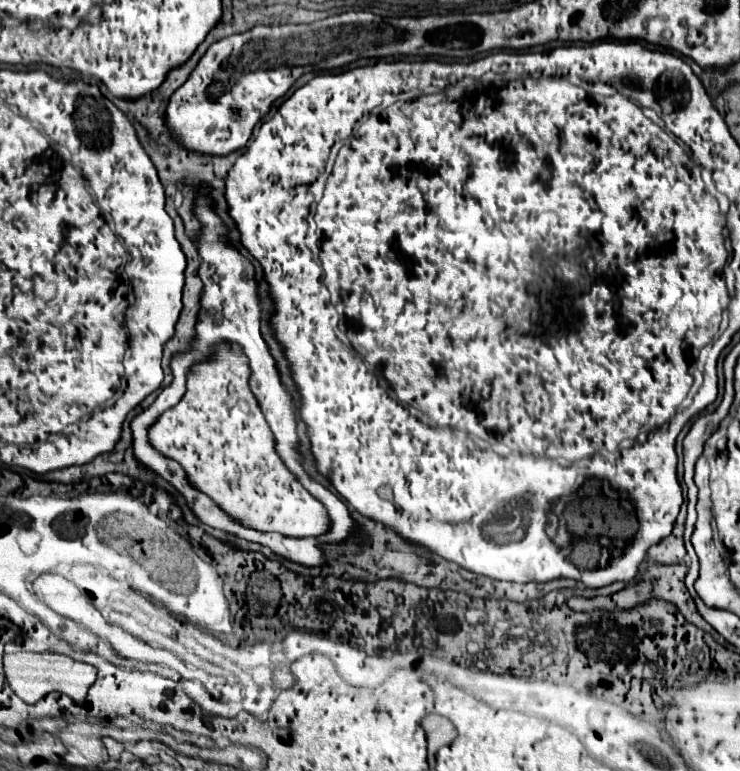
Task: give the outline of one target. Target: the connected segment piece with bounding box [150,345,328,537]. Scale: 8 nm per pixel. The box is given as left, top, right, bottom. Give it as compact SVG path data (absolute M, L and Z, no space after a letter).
M220 345L216 355L208 363L214 363L214 369L206 369L206 363L192 367L188 375L186 395L176 407L164 411L162 417L150 427L150 443L166 457L176 459L188 473L190 483L194 487L200 487L200 491L212 497L226 513L230 513L242 525L254 527L258 531L278 531L288 537L318 537L328 529L328 515L324 507L296 481L296 477L280 461L275 449L274 435L246 385L250 369L244 353L236 345Z

